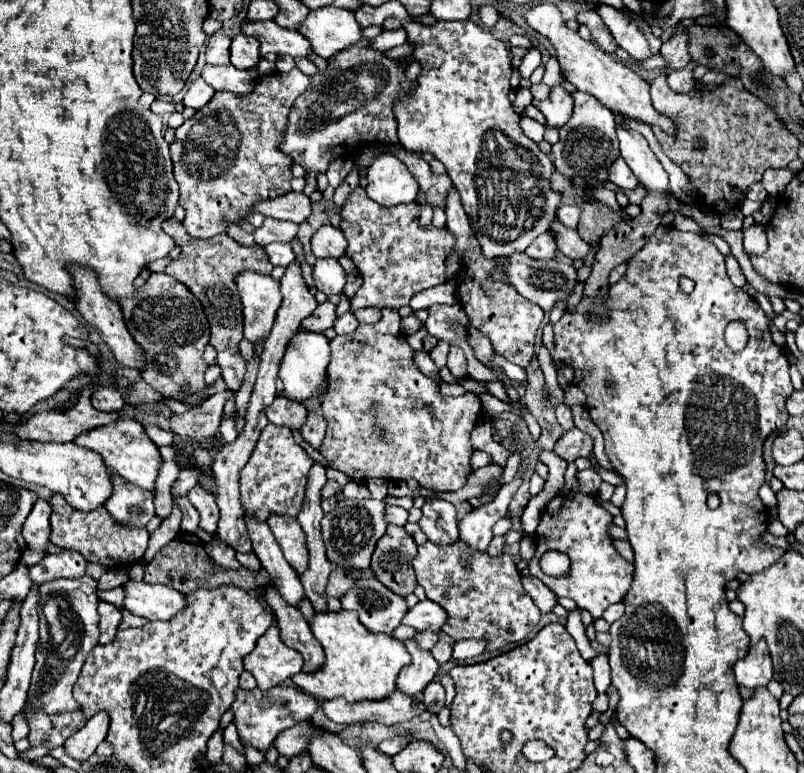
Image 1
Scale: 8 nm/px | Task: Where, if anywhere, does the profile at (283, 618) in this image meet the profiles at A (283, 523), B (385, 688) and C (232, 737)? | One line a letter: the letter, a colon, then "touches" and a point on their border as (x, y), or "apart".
A: apart
B: touches (322, 648)
C: apart

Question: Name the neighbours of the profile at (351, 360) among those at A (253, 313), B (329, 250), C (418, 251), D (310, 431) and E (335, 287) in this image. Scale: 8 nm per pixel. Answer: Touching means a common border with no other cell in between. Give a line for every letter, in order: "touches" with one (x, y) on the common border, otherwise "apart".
A: apart
B: apart
C: touches (389, 308)
D: touches (325, 428)
E: apart

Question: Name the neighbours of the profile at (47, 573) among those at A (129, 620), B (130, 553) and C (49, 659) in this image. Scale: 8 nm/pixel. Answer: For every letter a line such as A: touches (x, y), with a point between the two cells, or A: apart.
A: apart
B: touches (76, 552)
C: touches (60, 577)

